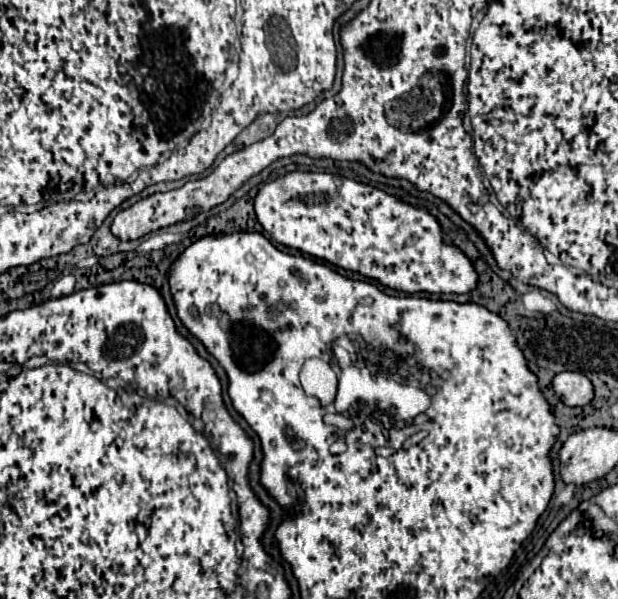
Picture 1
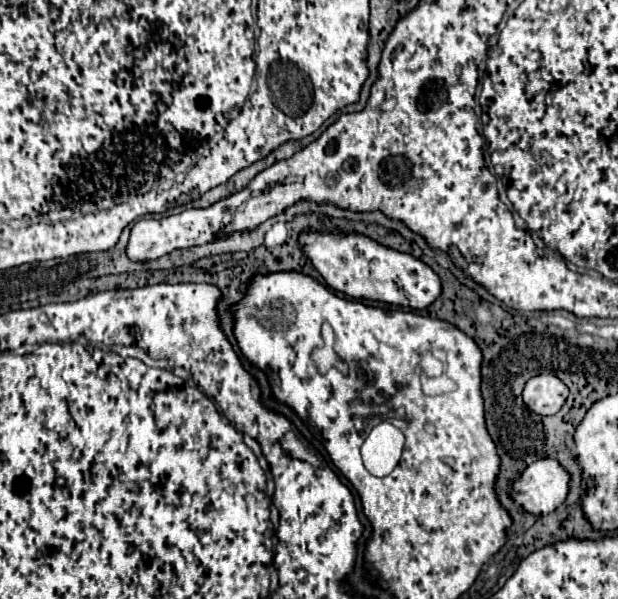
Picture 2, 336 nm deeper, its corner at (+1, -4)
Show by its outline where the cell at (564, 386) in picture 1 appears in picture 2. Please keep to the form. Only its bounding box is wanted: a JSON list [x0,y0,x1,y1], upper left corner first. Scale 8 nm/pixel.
[522,374,568,414]

